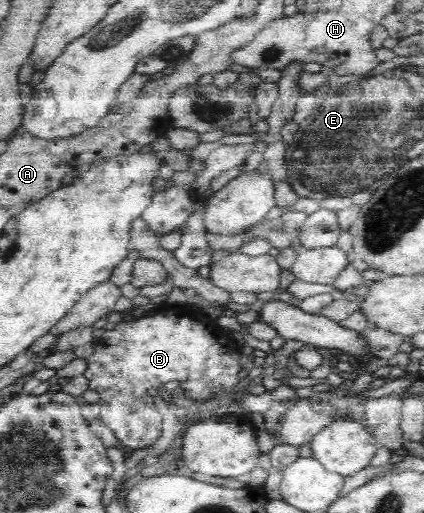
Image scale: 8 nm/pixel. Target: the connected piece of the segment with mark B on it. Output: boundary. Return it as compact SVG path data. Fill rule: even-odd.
M149 313L131 321L115 323L112 330L98 339L93 353L86 358L87 368L83 377L87 379L89 390L99 392L99 416L111 428L123 445L136 450L144 449L155 443L161 436L162 418L153 400L153 386L179 380L184 395L190 399L206 402L212 393L228 390L237 384L237 372L241 370L239 343L210 321L206 314L169 315Z

